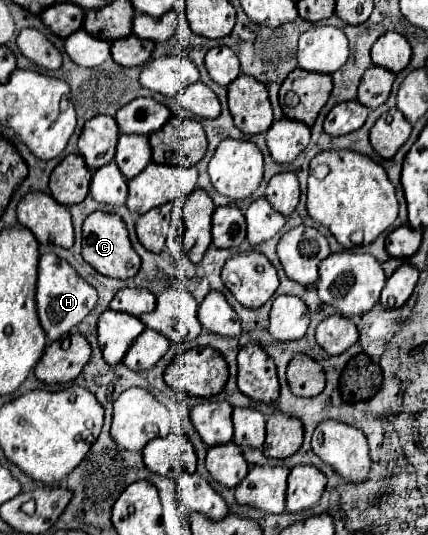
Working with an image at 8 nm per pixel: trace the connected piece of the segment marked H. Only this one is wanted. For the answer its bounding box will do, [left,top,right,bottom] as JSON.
[37,252,97,340]

